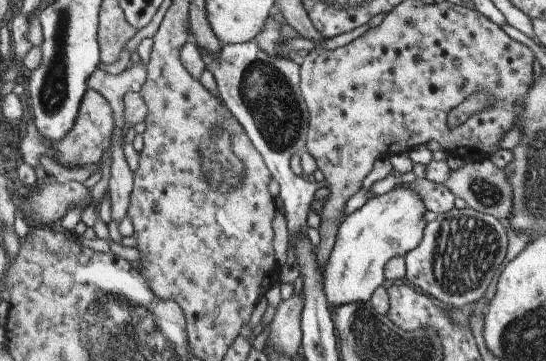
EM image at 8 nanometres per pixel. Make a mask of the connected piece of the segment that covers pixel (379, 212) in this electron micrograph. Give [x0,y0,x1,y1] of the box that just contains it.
[323,186,425,311]

